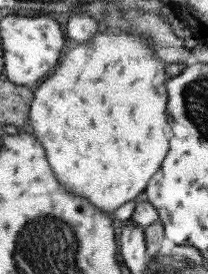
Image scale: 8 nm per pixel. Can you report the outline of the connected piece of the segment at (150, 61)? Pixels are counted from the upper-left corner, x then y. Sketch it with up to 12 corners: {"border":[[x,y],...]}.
{"border":[[97,32],[32,87],[27,129],[97,210],[168,152],[165,62]]}

